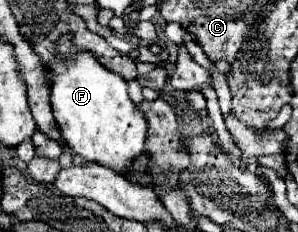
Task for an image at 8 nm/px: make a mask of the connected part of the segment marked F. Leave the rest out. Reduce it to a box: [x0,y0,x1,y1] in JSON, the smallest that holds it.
[50,37,146,175]

